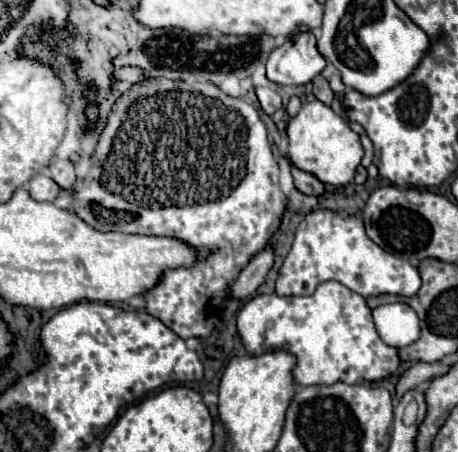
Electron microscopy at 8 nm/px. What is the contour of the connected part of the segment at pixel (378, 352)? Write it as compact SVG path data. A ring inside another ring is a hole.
M334 281L322 283L316 289L316 293L308 297L280 297L272 293L272 295L258 295L250 299L238 313L238 333L242 337L246 351L254 357L260 355L260 347L264 351L284 349L292 353L296 357L296 365L292 371L296 385L334 385L338 381L356 383L364 379L380 381L392 375L400 365L398 349L388 347L378 337L366 301L358 293L350 291L348 287L342 287L342 283L334 283Z

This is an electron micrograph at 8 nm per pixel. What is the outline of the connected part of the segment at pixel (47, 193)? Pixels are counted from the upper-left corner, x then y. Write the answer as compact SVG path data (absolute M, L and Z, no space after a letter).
M38 173L36 177L30 179L28 191L30 191L30 197L36 201L54 201L56 195L60 193L60 187L54 183L54 179L50 179L50 175Z

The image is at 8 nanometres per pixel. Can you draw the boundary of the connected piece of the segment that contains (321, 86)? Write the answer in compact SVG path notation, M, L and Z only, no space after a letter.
M318 75L318 77L312 79L312 85L314 85L314 95L316 95L316 99L322 101L322 103L326 103L326 105L330 105L332 99L334 99L334 93L332 93L328 81L326 81L322 75Z

